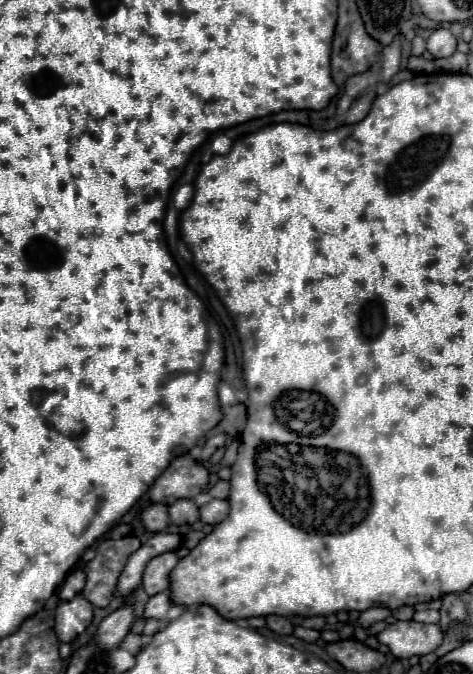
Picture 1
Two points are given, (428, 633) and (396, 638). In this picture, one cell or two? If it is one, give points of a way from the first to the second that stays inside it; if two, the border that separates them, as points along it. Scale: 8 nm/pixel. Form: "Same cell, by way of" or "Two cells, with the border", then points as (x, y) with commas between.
Same cell, by way of (415, 650)

